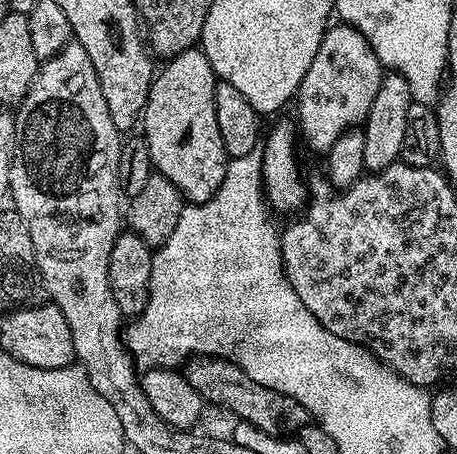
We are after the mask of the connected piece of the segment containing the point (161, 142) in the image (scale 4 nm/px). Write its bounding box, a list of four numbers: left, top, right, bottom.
[140,48,228,203]

